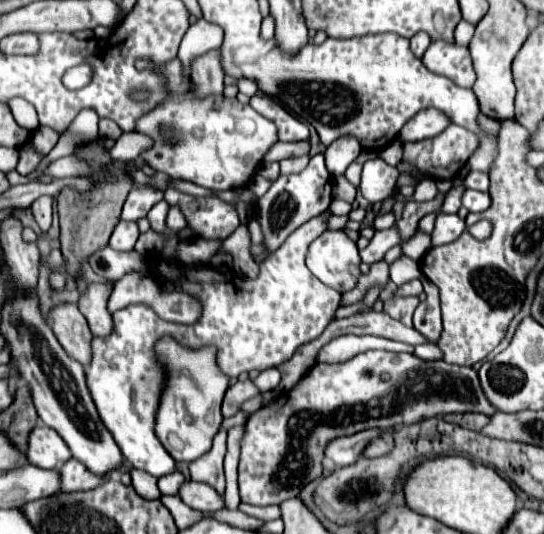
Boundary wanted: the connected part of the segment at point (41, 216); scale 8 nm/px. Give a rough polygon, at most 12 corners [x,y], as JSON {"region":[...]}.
{"region":[[39,197],[31,209],[45,233],[51,227],[53,197]]}

